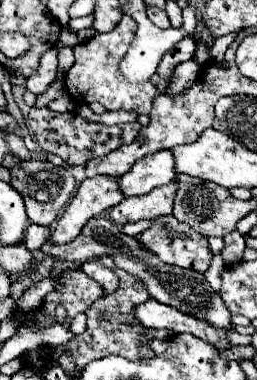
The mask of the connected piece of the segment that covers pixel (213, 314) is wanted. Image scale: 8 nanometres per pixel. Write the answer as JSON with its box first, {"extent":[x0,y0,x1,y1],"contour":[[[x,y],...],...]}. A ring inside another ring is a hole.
{"extent":[42,218,232,326],"contour":[[[92,218],[82,228],[82,232],[74,238],[74,242],[68,242],[66,246],[46,246],[42,248],[42,252],[54,254],[66,262],[86,262],[92,258],[110,256],[118,268],[126,270],[128,274],[136,274],[136,278],[140,278],[140,282],[148,286],[148,294],[158,302],[168,304],[184,314],[192,314],[200,320],[212,322],[212,326],[232,326],[232,314],[228,306],[224,306],[224,300],[220,298],[220,294],[214,292],[212,286],[204,282],[204,274],[162,262],[154,252],[150,252],[144,244],[140,244],[138,238],[126,236],[120,226],[116,226],[106,218]]]}

